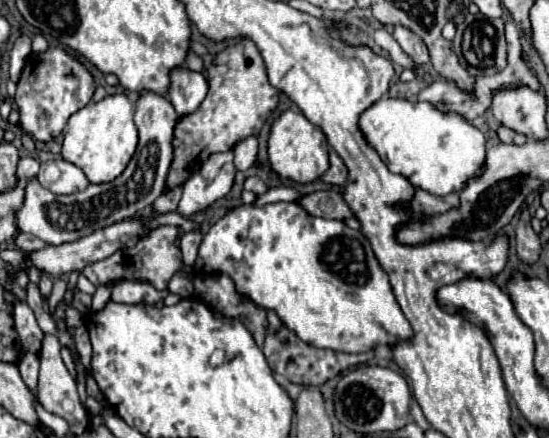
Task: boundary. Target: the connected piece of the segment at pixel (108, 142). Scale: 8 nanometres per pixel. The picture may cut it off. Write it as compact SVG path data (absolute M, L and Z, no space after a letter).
M124 93L104 97L98 103L88 103L84 109L76 111L66 125L62 157L80 167L90 183L114 181L126 169L138 145L138 131L132 117L134 105Z

